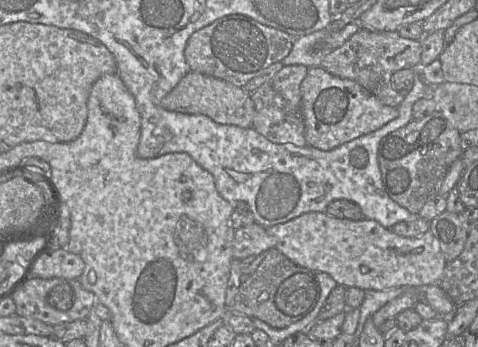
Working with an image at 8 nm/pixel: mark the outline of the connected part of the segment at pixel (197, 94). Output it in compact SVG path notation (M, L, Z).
M189 71L162 99L161 106L174 112L203 114L219 124L231 124L242 128L252 127L253 124L254 105L251 94L243 87L194 71Z

